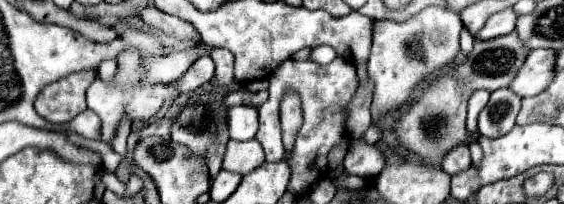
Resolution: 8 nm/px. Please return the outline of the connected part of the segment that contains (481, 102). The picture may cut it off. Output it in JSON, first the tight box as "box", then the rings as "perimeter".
{"box":[468,89,490,131],"perimeter":[[[480,89],[480,91],[474,91],[470,101],[468,101],[468,131],[478,131],[476,129],[476,119],[478,119],[478,113],[484,109],[484,105],[488,103],[488,97],[490,93]]]}

